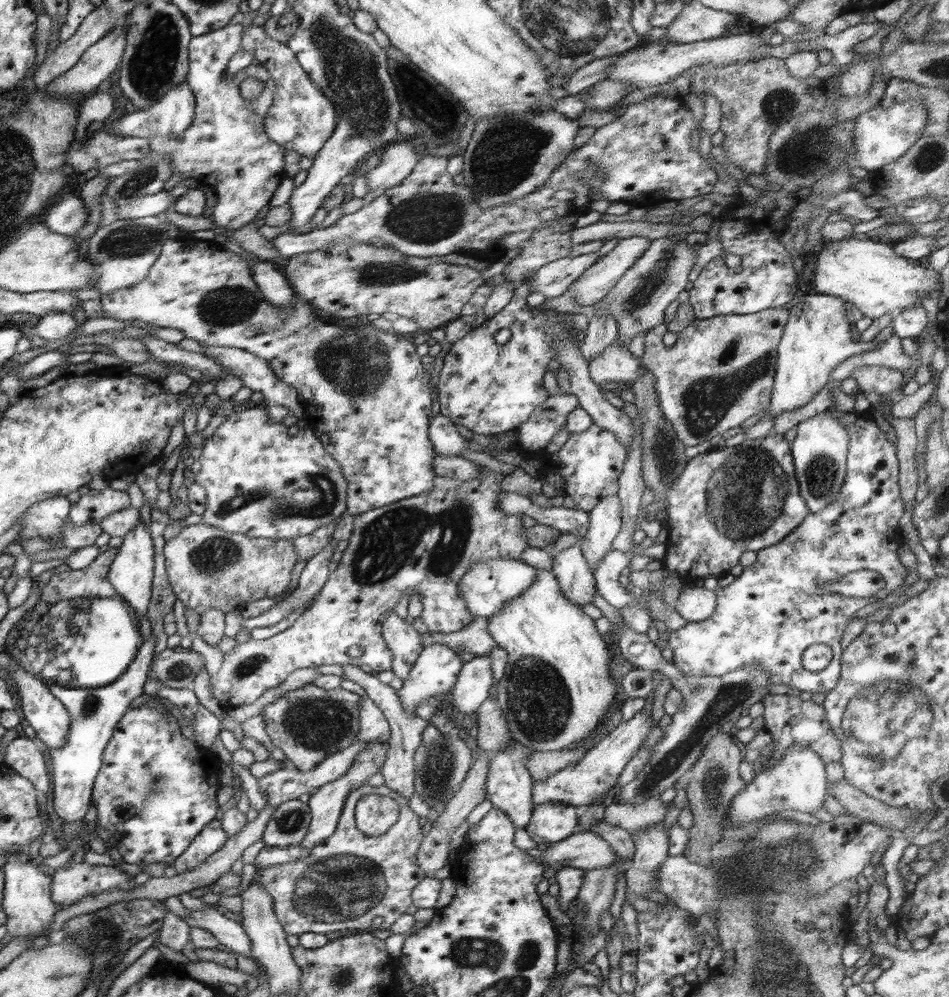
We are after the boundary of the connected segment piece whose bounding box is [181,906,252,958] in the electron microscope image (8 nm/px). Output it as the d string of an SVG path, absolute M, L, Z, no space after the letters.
M215 906L198 912L187 911L182 920L191 927L208 930L218 943L245 957L252 955L251 940L240 923L233 922L219 912Z

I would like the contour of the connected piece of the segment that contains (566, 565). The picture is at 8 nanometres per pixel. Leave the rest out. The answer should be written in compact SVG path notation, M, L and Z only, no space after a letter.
M579 544L554 554L551 573L560 585L560 592L572 604L582 608L593 602L597 593L595 578Z

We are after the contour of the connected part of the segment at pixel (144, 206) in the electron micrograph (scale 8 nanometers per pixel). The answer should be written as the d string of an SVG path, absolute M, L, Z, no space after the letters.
M168 191L158 192L156 195L148 195L126 205L121 205L117 208L119 219L126 220L138 220L142 217L158 217L159 214L168 210L175 198L170 196Z

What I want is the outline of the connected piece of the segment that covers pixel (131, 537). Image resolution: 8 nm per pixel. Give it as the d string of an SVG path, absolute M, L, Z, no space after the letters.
M138 523L130 533L123 537L123 544L118 548L118 554L109 568L108 580L116 590L117 595L127 598L128 604L137 612L137 617L142 618L148 612L151 601L152 570L154 570L154 544L150 532L144 523Z

